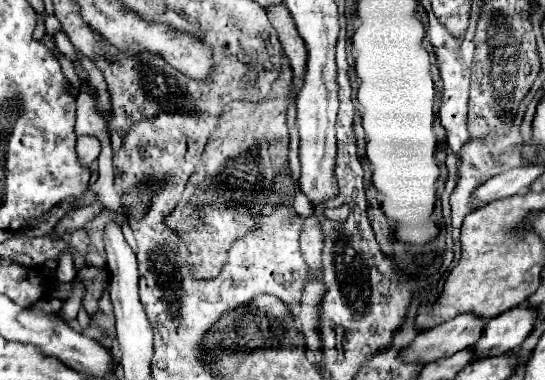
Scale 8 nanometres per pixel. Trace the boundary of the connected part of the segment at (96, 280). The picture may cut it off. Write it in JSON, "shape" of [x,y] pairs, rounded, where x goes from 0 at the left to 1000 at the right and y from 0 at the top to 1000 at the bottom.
{"shape":[[[161,695],[139,721],[139,732],[150,737],[158,753],[154,811],[169,832],[172,821],[180,821],[180,789],[187,784],[191,758],[198,753],[198,716],[194,716],[194,705],[180,705],[180,700]]]}

